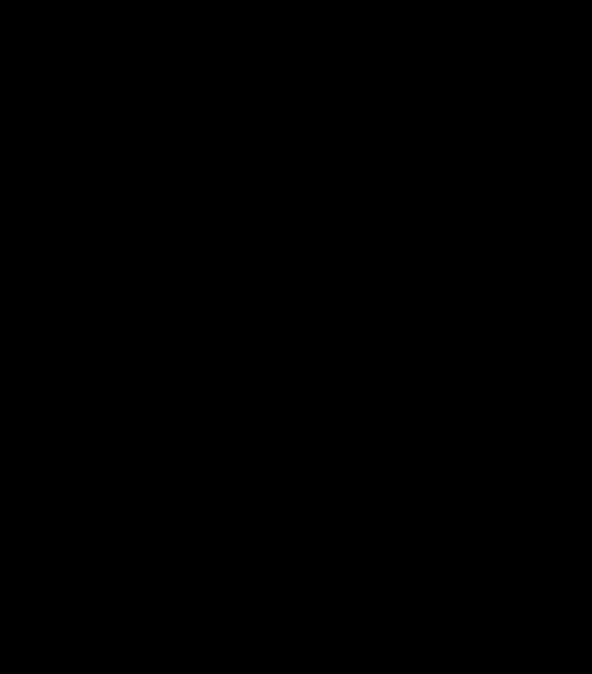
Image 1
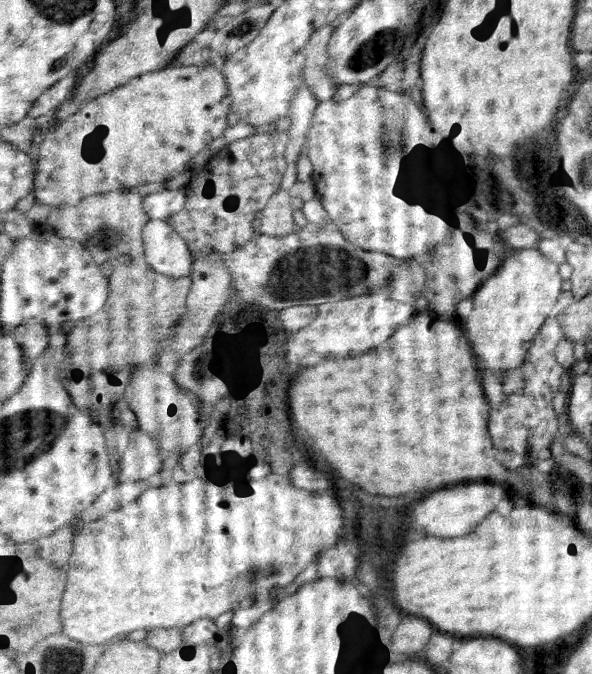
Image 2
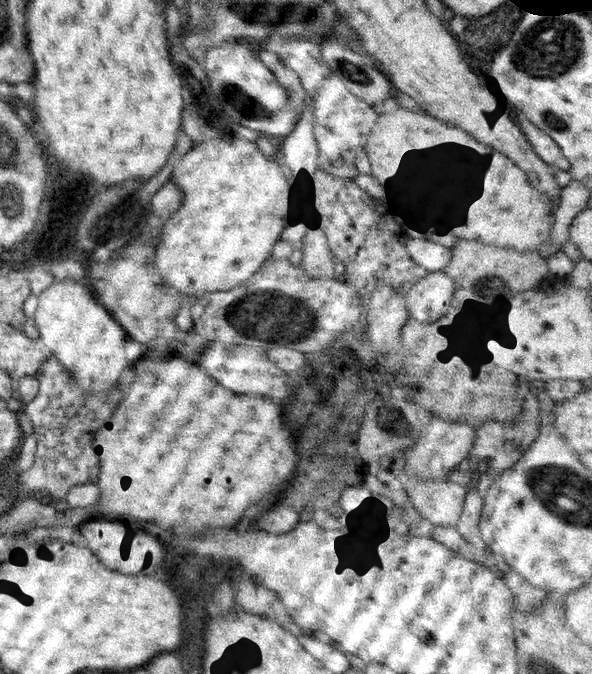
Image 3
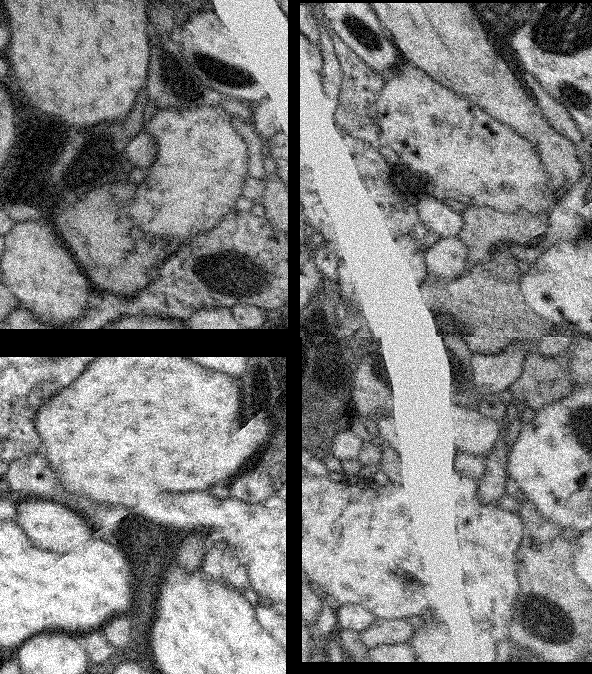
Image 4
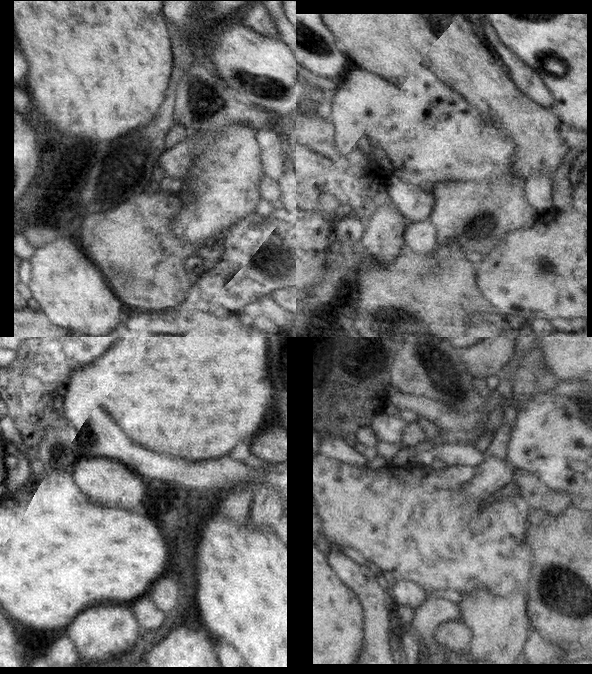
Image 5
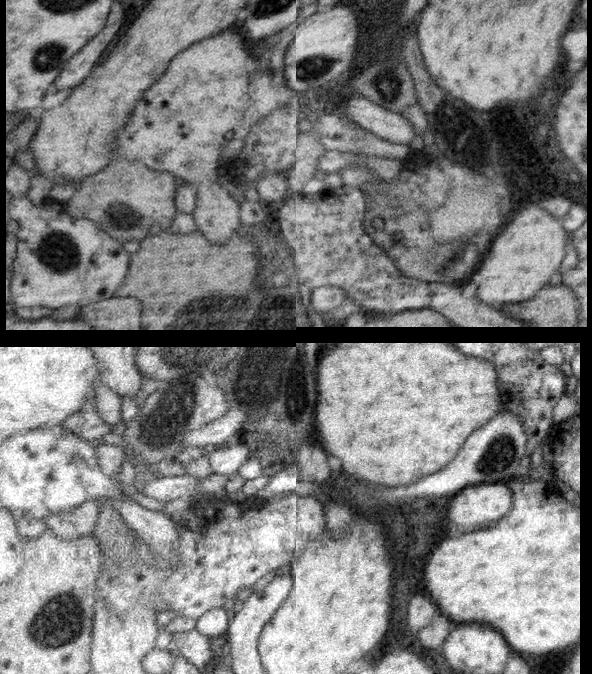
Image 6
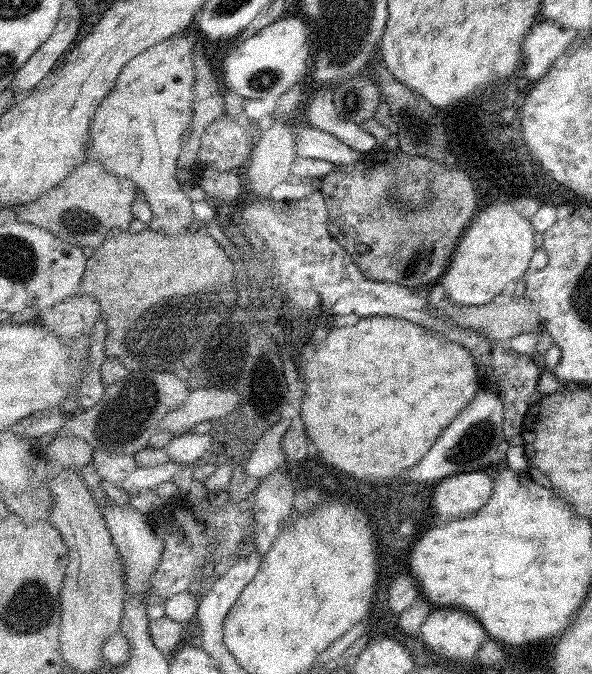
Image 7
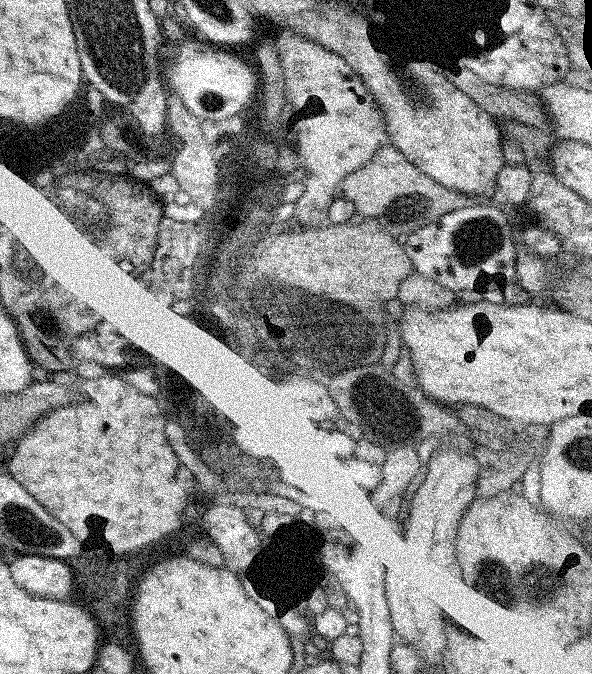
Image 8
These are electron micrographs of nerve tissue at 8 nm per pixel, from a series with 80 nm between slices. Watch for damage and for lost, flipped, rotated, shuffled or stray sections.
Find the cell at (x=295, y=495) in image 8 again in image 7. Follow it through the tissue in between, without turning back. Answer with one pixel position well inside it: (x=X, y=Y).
(x=146, y=478)

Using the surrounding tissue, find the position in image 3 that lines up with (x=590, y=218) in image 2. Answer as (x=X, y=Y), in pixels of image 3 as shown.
(x=9, y=253)

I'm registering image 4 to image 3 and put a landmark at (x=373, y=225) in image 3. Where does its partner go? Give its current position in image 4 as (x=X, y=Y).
(x=391, y=189)

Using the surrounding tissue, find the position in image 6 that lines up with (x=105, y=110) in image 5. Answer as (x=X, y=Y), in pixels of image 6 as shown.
(x=484, y=86)

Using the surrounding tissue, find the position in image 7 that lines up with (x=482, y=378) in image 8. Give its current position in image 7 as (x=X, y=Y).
(x=22, y=392)

